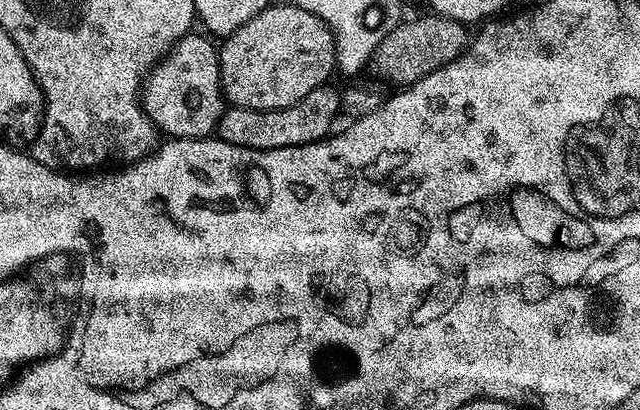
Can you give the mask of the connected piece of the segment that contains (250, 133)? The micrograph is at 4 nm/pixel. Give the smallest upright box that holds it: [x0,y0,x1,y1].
[216,84,341,152]

